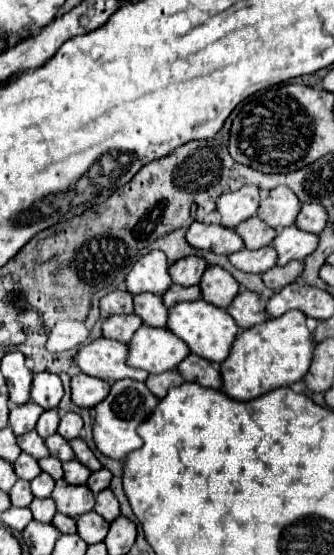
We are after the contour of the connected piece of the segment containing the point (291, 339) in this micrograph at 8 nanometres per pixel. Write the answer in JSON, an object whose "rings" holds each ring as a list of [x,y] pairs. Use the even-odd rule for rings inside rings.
{"rings":[[[289,310],[279,318],[269,318],[249,330],[243,330],[229,350],[229,356],[221,362],[219,372],[223,378],[223,392],[233,400],[253,400],[269,390],[299,382],[307,374],[313,358],[311,332],[305,326],[305,314]]]}

